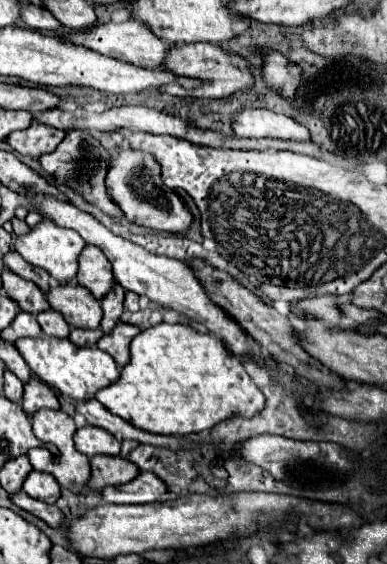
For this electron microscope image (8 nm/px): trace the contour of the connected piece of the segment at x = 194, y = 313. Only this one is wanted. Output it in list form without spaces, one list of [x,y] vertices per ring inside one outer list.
[[[35,195],[35,197],[33,197],[33,203],[39,207],[39,211],[41,211],[47,219],[55,221],[57,225],[63,225],[63,227],[69,227],[69,229],[77,231],[77,233],[85,239],[85,243],[101,247],[101,251],[105,253],[105,257],[107,257],[109,263],[113,265],[113,273],[115,273],[117,281],[119,281],[125,289],[129,289],[129,291],[133,291],[133,293],[137,293],[137,295],[145,295],[145,297],[149,297],[153,303],[161,305],[161,307],[177,309],[179,313],[185,313],[187,319],[193,319],[193,321],[197,321],[199,325],[205,325],[213,335],[221,337],[221,339],[225,341],[225,345],[227,345],[229,349],[233,349],[237,355],[239,355],[239,353],[245,353],[247,349],[249,349],[251,353],[255,353],[255,355],[257,355],[257,351],[261,351],[261,345],[259,345],[255,339],[249,339],[249,337],[241,331],[241,327],[239,327],[233,319],[229,319],[229,315],[225,317],[225,311],[223,311],[219,305],[215,305],[215,303],[207,297],[205,289],[203,289],[201,283],[193,277],[193,271],[191,271],[183,261],[177,261],[177,259],[171,259],[171,257],[163,257],[163,255],[153,255],[153,253],[149,253],[147,249],[141,249],[139,245],[135,245],[135,243],[131,243],[131,241],[127,241],[127,239],[123,239],[123,237],[113,235],[113,233],[111,233],[105,225],[101,225],[95,217],[91,217],[89,213],[77,209],[77,207],[71,205],[71,203],[63,203],[63,201],[57,201],[57,199],[53,199],[53,197],[43,197],[43,195]]]

